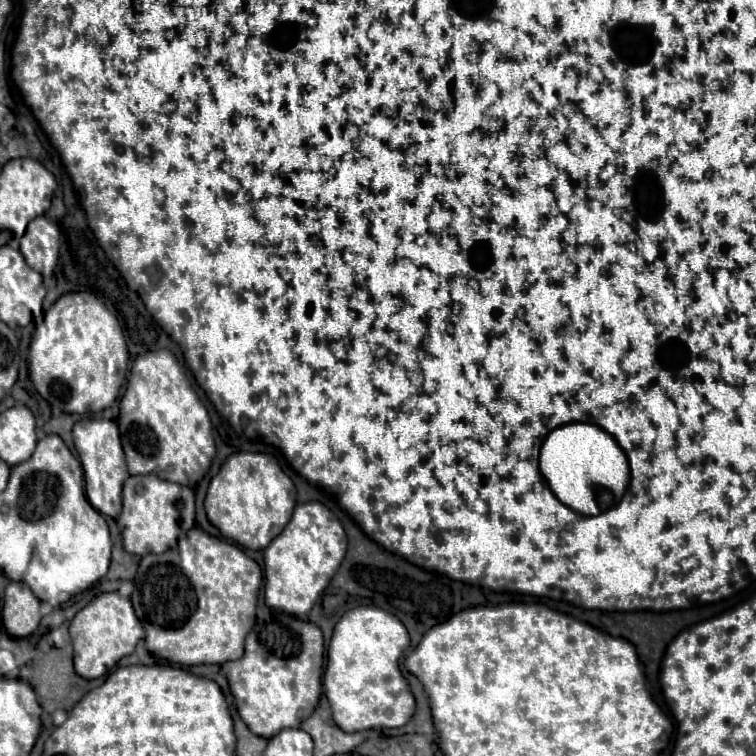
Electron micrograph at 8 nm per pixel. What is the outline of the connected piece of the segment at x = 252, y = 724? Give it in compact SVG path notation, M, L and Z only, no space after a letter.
M272 612L268 618L260 618L246 636L244 656L222 664L240 718L250 732L262 738L272 738L284 728L300 726L314 712L321 696L323 669L322 630L312 622L284 612Z

